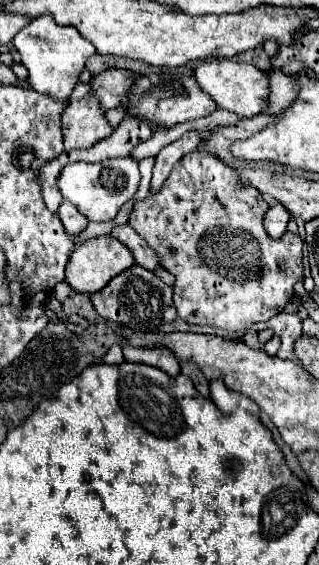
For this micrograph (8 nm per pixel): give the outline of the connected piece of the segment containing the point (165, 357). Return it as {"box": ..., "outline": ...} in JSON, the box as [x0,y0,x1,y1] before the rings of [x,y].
{"box":[123,345,181,377],"outline":[[[125,345],[123,355],[125,355],[125,361],[129,361],[129,363],[153,365],[153,367],[163,369],[167,375],[173,375],[173,377],[177,377],[181,373],[179,361],[167,349],[137,349],[137,347]]]}

